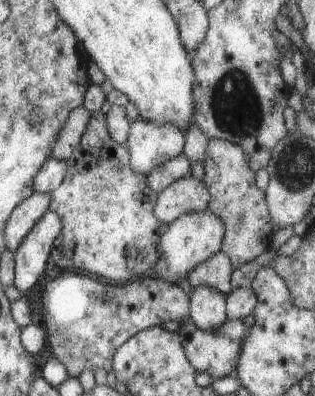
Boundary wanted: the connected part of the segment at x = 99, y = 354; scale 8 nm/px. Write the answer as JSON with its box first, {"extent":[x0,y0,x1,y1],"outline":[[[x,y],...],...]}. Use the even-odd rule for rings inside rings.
{"extent":[44,271,189,378],"outline":[[[75,271],[62,272],[46,286],[44,292],[44,327],[47,344],[50,344],[54,357],[66,368],[70,377],[78,378],[84,370],[96,372],[104,368],[107,373],[113,370],[113,359],[122,344],[132,339],[137,332],[150,327],[157,327],[170,320],[189,320],[189,296],[178,285],[168,284],[155,277],[145,277],[131,281],[130,284],[109,284],[82,276]]]}

